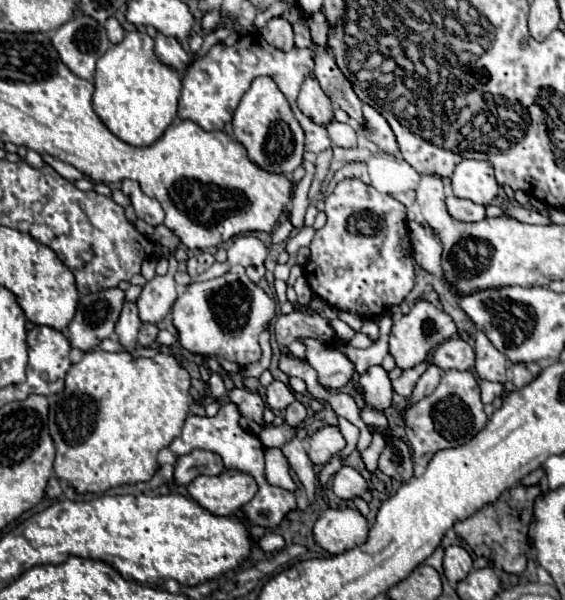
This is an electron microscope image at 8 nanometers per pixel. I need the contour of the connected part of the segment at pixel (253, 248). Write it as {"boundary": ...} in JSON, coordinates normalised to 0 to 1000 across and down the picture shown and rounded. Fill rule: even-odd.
{"boundary":[[[428,392],[418,395],[418,402],[411,402],[411,412],[404,415],[404,432],[400,438],[386,438],[382,442],[382,455],[393,458],[404,452],[407,442],[428,442],[428,445],[442,445],[442,442],[464,442],[467,432],[474,428],[474,412],[450,392]]]}

